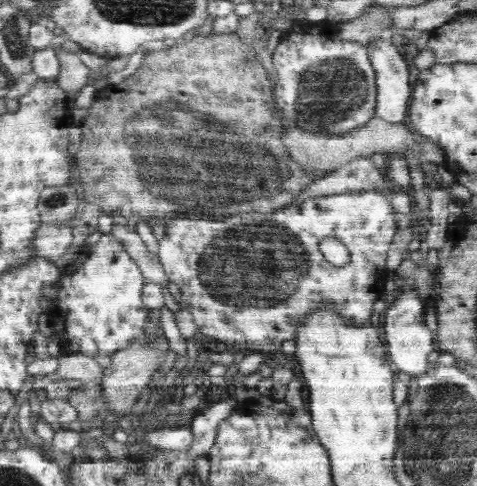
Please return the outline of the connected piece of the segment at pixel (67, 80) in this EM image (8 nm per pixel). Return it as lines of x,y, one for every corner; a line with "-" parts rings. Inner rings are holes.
61,46
54,47
60,62
60,73
57,77
58,86
66,91
68,96
68,110
75,108
75,99
79,91
89,82
91,71
81,62
78,54
65,52

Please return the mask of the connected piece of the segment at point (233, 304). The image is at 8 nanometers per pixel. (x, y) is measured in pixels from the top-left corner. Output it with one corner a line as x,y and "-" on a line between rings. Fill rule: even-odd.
368,190
359,192
346,192
343,194
334,194
330,196
316,196
316,198
308,198
304,202
300,202
300,206
286,206
280,210
271,213
252,213
228,215
220,219
212,219
209,217
186,216
173,217
170,221
165,222
165,234
159,240
159,257
168,280
170,282
169,291
176,301
186,300
189,302
189,311
192,313
193,319
199,329
199,333
209,338
227,342
230,344
240,344
248,351
276,352
280,349
284,340
295,340
298,328
302,326
304,319
318,309
334,309
338,311
346,321
354,320
360,326
370,319
376,318
372,312
372,306
380,299
380,295
384,293
383,284
387,278
387,252
390,250
390,244
394,240
397,227
394,221
394,207
390,204
388,197
380,190
-
334,237
342,241
346,248
350,251
350,262
344,268
337,268
325,260
319,244
324,238

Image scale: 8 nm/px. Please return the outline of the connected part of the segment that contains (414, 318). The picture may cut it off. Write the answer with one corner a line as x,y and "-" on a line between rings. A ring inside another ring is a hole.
403,292
392,304
387,306
377,320
385,329
384,334
390,360
396,364
399,371
411,376
424,374
429,369
428,366
432,366
432,364
428,364
428,354
432,354
432,350
434,350
436,336
426,327
424,315
426,309
428,307
423,304
417,294

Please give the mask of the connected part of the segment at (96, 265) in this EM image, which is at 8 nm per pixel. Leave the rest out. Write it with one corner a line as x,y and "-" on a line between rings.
112,233
103,234
69,271
70,275
59,279
55,307
49,316
61,346
74,354
111,356
142,334
151,311
142,300
146,280
137,262

